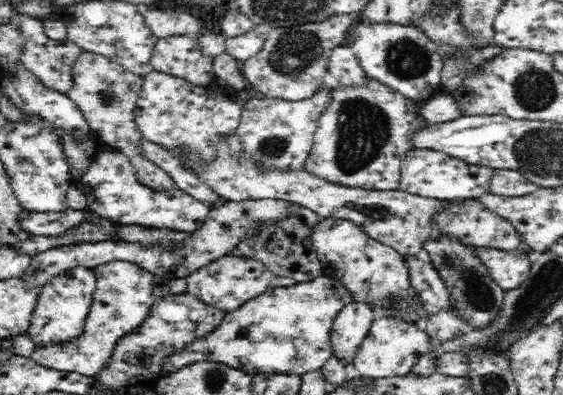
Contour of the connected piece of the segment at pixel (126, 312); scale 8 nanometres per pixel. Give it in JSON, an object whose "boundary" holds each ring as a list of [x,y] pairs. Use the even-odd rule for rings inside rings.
{"boundary":[[[111,260],[92,268],[94,293],[82,331],[62,342],[36,344],[29,359],[48,369],[76,372],[92,377],[110,359],[112,348],[122,335],[129,334],[146,317],[148,308],[167,291],[161,279],[146,268],[130,261]]]}

